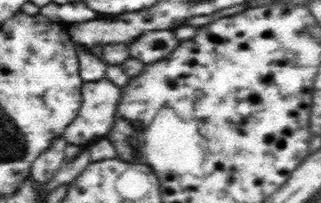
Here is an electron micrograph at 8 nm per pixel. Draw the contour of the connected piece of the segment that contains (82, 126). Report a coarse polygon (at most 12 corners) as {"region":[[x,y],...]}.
{"region":[[85,82],[83,103],[64,129],[84,148],[110,136],[121,88]]}

